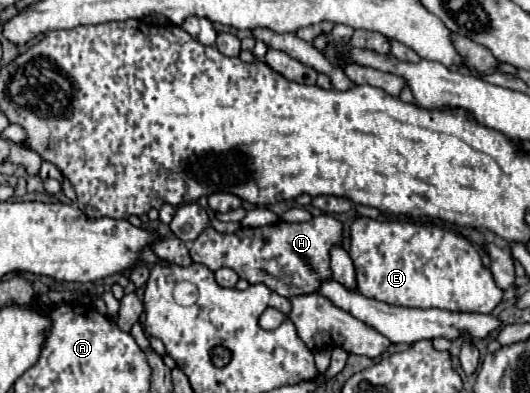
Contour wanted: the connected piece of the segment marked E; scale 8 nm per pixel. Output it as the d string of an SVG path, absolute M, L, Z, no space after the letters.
M359 217L351 225L351 251L349 251L355 273L357 291L369 299L379 299L383 303L399 307L437 307L447 311L473 311L491 313L503 299L503 291L495 285L489 269L483 267L477 249L461 235L439 229L435 225L415 225L401 221L375 221L369 217Z

